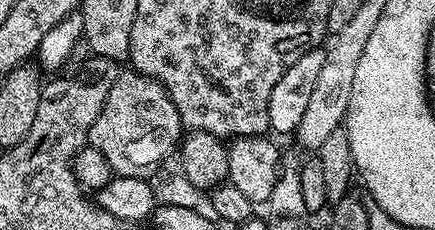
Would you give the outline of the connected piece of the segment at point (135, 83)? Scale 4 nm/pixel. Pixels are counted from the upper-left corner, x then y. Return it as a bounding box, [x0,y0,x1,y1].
[88,71,183,179]

